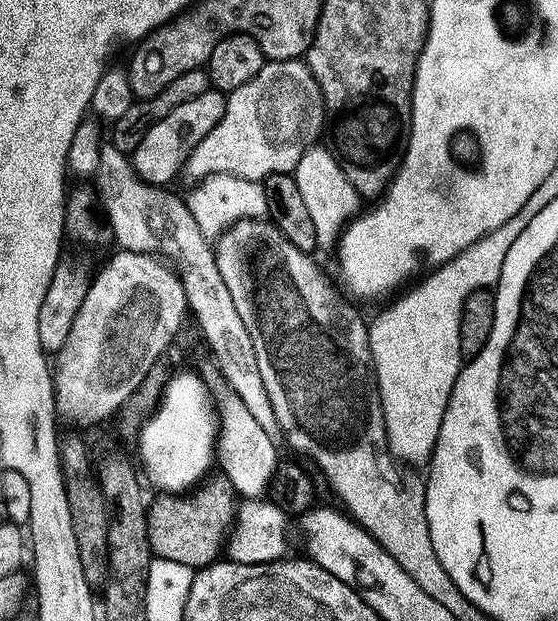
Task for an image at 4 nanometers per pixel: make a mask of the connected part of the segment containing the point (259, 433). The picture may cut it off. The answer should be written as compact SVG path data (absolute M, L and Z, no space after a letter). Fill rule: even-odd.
M229 389L224 390L221 399L217 401L218 412L218 439L215 448L215 459L220 472L231 481L232 487L237 491L238 496L245 499L262 498L270 490L273 475L277 471L277 464L280 463L281 457L277 455L277 447L273 440L272 434L265 431L263 424L250 414L243 401Z

